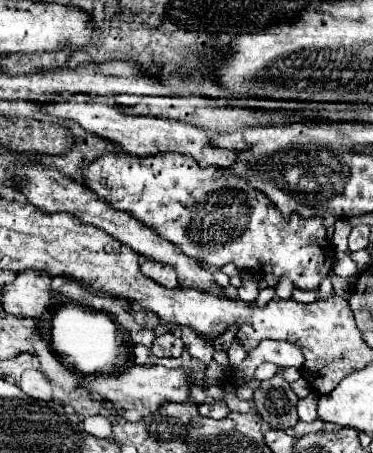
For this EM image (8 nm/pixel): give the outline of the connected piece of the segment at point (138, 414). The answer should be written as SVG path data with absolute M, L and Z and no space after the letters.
M127 366L125 370L109 376L79 376L81 384L95 394L101 394L105 400L111 400L113 406L129 422L143 420L151 412L159 410L163 404L175 400L189 400L193 384L187 380L185 368L165 368L165 366Z

